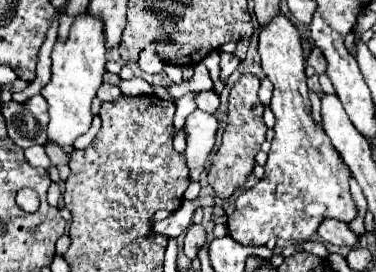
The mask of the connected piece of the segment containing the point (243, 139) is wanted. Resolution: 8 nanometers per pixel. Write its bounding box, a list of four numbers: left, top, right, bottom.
[208,74,266,198]

